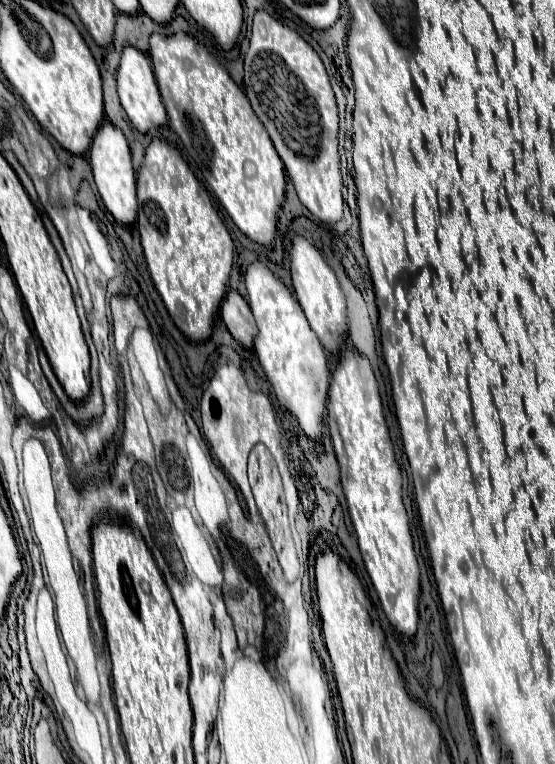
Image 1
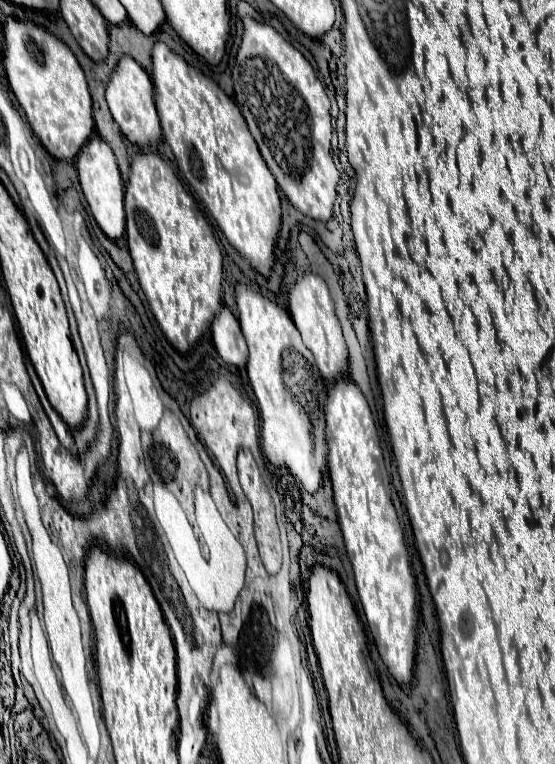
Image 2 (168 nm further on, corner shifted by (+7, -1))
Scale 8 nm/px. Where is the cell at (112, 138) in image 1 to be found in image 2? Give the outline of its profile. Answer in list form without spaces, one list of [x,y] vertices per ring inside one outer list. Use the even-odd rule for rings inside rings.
[[[97,133],[91,135],[91,139],[83,145],[81,153],[77,155],[77,171],[79,171],[83,195],[91,207],[95,221],[99,223],[99,227],[109,239],[119,239],[125,233],[125,207],[123,207],[125,187],[121,181],[121,173],[113,149]]]

